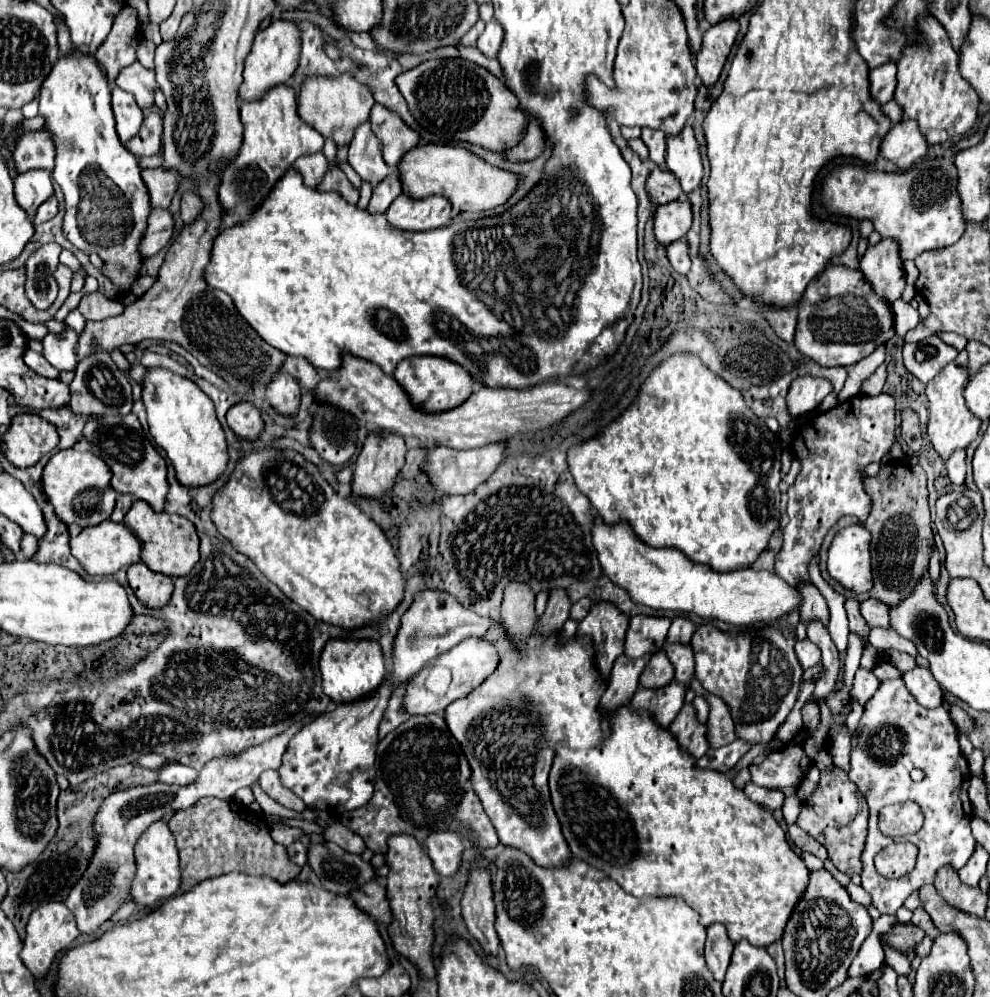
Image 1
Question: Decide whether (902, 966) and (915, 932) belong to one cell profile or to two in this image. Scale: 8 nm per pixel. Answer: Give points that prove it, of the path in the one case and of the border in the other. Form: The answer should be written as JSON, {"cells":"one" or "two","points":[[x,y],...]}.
{"cells":"two","points":[[882,943],[888,944],[890,947],[907,956]]}

